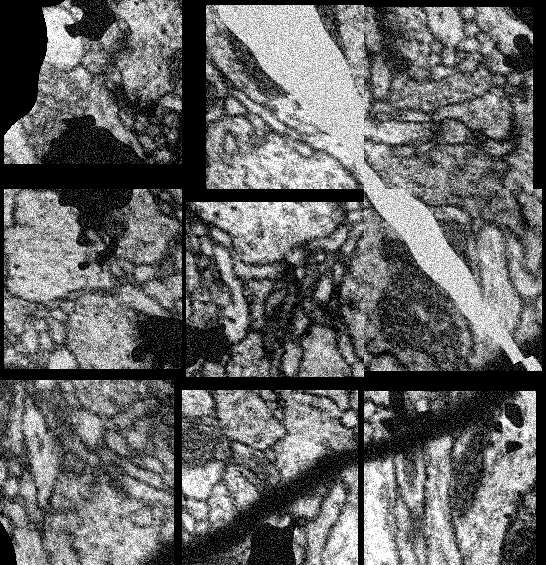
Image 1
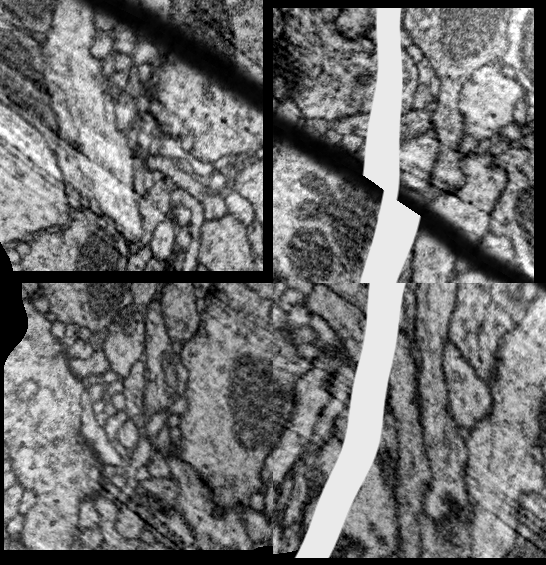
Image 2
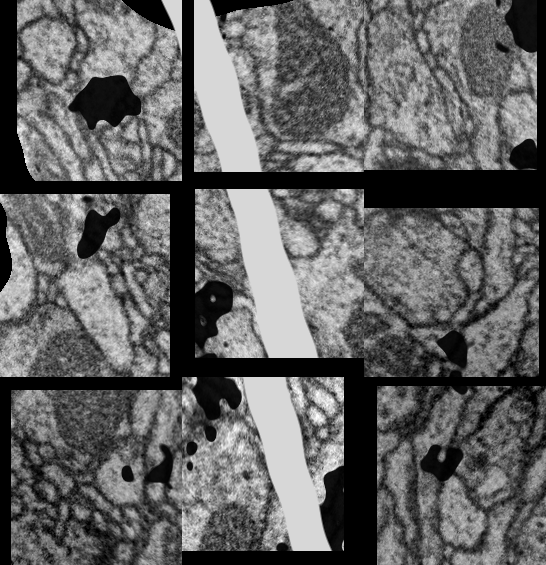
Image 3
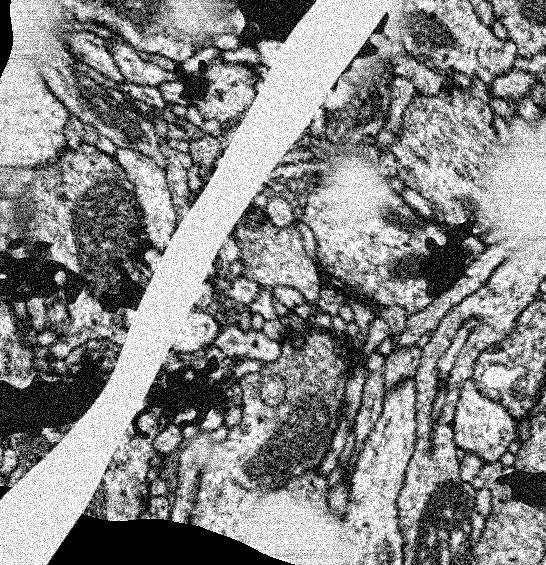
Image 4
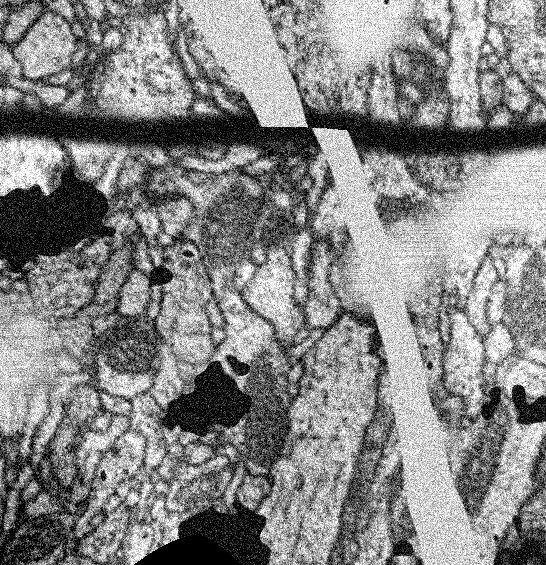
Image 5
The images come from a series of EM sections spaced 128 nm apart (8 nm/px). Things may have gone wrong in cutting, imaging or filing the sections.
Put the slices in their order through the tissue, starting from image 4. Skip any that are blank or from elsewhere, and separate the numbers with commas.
4, 3, 2, 1, 5

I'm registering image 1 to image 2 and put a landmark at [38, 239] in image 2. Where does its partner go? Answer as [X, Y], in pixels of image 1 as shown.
[80, 297]

